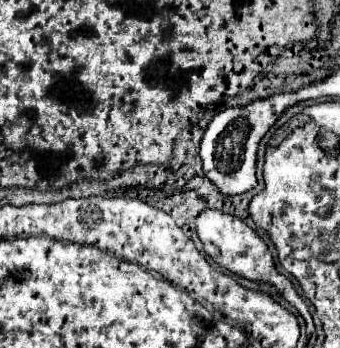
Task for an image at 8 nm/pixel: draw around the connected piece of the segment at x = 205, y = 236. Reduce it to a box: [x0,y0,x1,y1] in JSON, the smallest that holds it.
[198,209,314,329]

